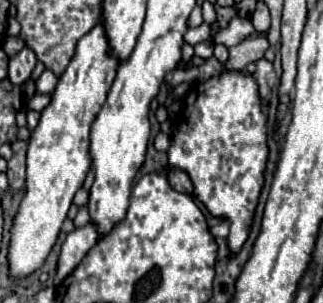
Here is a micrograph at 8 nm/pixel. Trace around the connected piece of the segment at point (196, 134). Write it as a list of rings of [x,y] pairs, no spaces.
[[[227,72],[209,78],[207,82],[195,84],[183,100],[181,120],[177,122],[177,130],[171,136],[169,166],[177,170],[185,170],[195,186],[195,198],[199,198],[207,210],[217,218],[231,220],[231,232],[227,236],[231,252],[239,252],[249,236],[249,228],[253,222],[253,212],[259,200],[259,192],[263,188],[263,172],[267,162],[267,116],[261,110],[261,98],[257,94],[257,84],[249,74],[243,72]]]

